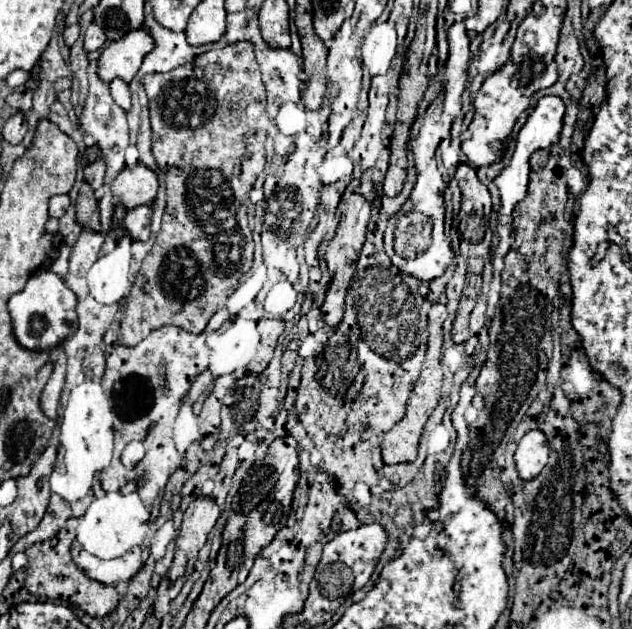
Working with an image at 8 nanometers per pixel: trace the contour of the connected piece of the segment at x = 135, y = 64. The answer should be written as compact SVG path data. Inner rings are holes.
M145 28L133 30L125 38L111 42L107 48L103 48L97 60L99 78L103 82L111 82L115 78L131 82L147 50L151 50L151 36Z

